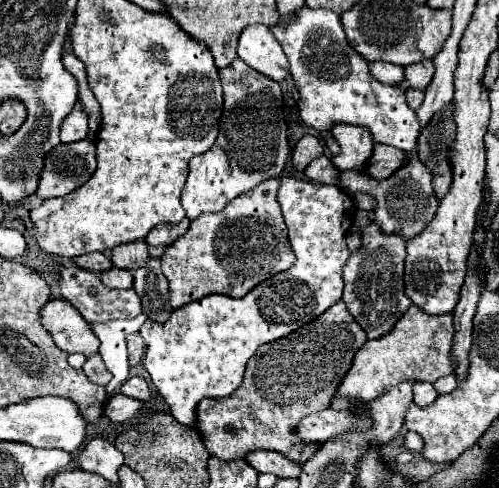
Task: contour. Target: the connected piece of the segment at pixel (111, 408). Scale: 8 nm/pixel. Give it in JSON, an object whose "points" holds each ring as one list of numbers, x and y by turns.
{"points":[[115,393,115,395,109,395,109,399,107,399,105,407,103,407,103,413,111,421,127,421,135,413,139,413,141,409,143,409,143,401,125,397,123,393]]}

